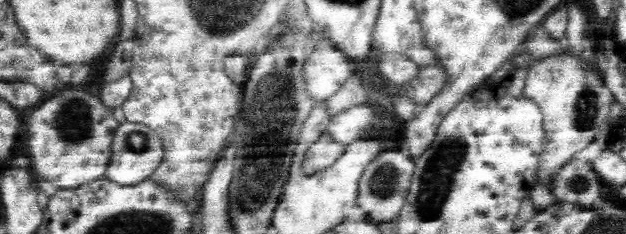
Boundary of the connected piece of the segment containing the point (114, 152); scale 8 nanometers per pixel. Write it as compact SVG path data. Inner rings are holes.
M130 122L118 123L109 144L107 166L103 170L105 179L121 186L131 186L143 182L157 168L163 147L159 142L159 135L143 124Z

